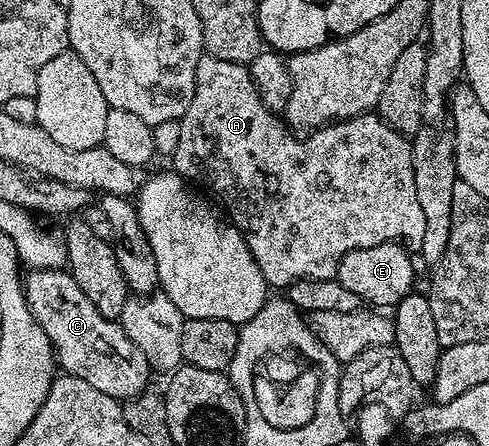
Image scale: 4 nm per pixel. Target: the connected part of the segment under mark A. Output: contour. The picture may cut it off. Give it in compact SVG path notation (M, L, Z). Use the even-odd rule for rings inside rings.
M205 53L202 54L197 66L197 84L195 93L191 97L191 105L187 105L187 113L180 122L179 145L171 154L172 170L186 181L198 179L203 186L210 187L221 198L228 222L245 236L245 244L251 249L251 257L255 257L255 265L259 265L259 273L263 273L266 284L270 288L285 289L290 283L299 279L334 278L339 261L355 249L367 249L384 243L397 243L406 249L419 249L423 245L423 209L419 206L419 196L415 194L413 144L406 136L391 129L391 125L384 123L380 115L366 113L350 119L338 119L335 123L326 123L316 131L308 132L304 137L298 137L274 112L267 110L261 103L246 64L223 61L219 57Z

